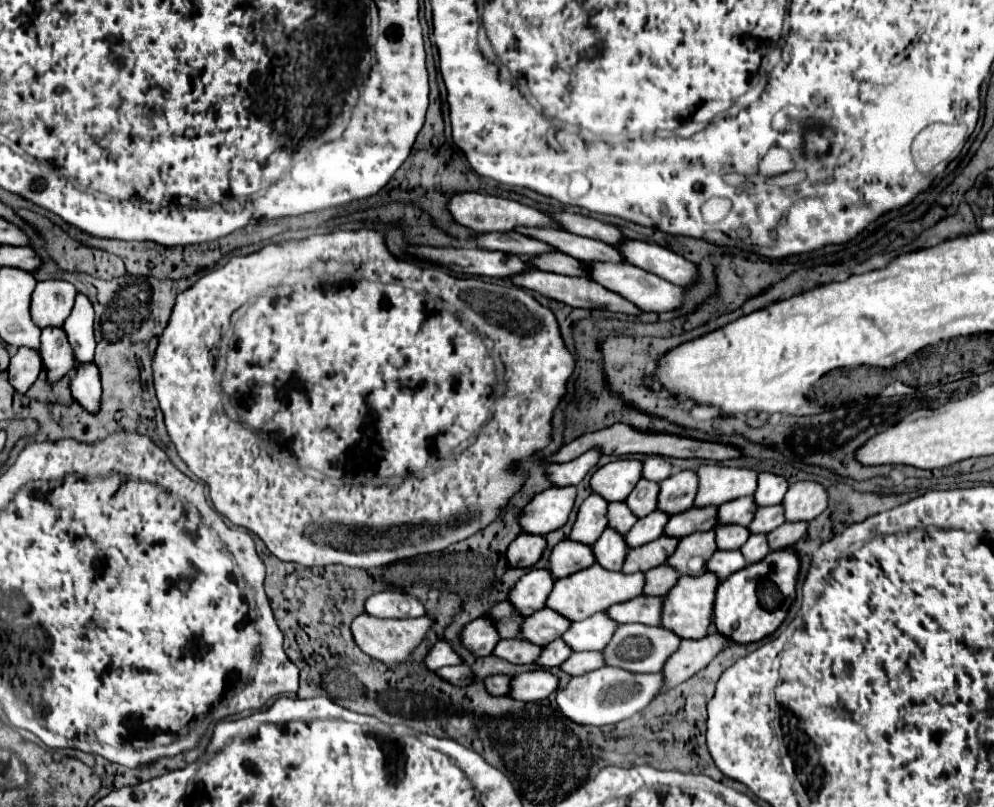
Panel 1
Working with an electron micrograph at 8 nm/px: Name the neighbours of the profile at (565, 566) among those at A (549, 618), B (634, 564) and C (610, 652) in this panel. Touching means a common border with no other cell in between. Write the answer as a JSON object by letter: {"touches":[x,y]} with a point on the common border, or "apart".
{"A":"apart","B":"apart","C":"apart"}

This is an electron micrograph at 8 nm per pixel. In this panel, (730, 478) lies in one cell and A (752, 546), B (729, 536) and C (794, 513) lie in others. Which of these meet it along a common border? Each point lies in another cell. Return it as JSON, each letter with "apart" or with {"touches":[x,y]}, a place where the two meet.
{"A":"apart","B":"apart","C":"apart"}

